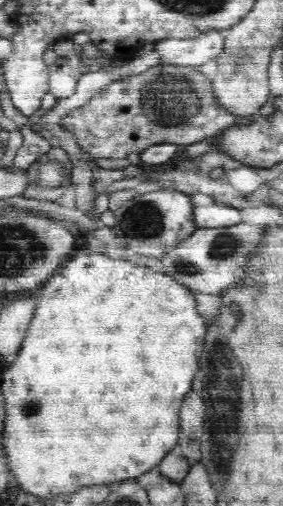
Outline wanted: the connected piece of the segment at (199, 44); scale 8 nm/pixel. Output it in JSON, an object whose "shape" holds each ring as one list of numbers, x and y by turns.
{"shape":[[208,31,198,38,157,41,154,49,161,57,160,64,207,66,214,63,225,44,223,31]]}

